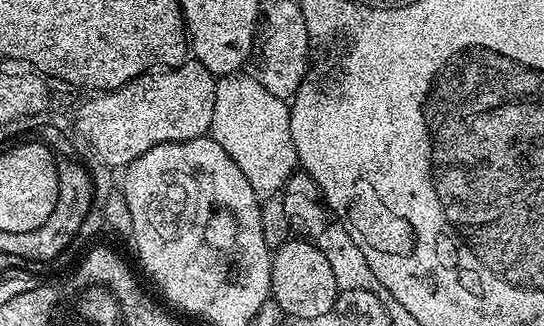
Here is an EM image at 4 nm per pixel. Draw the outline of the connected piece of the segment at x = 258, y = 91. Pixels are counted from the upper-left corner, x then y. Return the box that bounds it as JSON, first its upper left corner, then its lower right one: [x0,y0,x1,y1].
[210,74,298,193]

